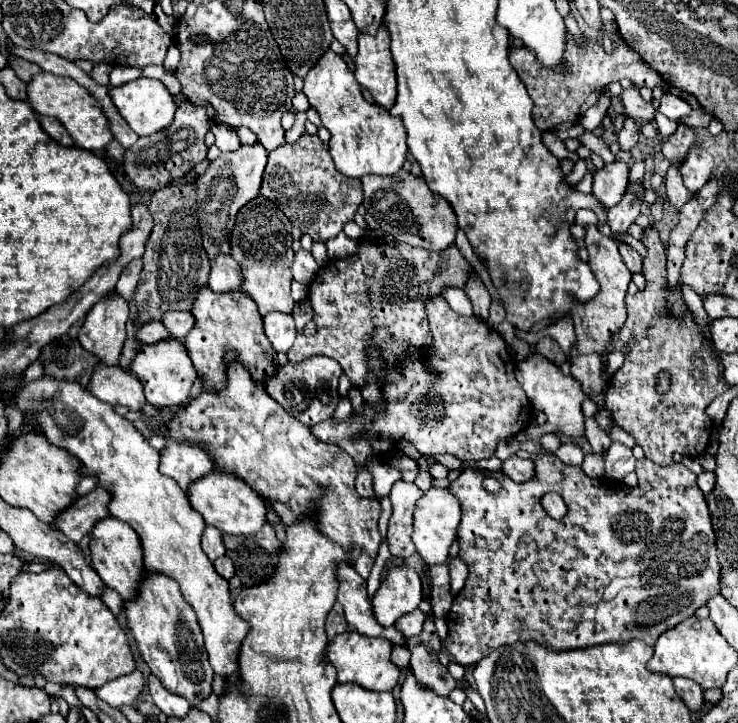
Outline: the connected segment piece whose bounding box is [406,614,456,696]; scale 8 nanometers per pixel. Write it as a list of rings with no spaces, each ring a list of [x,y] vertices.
[[[426,614],[422,632],[414,638],[408,638],[406,646],[412,654],[412,658],[410,658],[412,674],[420,680],[420,684],[432,688],[440,696],[448,696],[450,690],[456,688],[456,682],[450,676],[448,668],[438,662],[438,654],[440,654],[442,646],[440,646],[438,634],[436,634],[432,614]]]

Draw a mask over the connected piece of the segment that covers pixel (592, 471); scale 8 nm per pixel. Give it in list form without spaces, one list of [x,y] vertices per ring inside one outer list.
[[[588,454],[582,462],[582,470],[590,478],[604,476],[604,454]]]

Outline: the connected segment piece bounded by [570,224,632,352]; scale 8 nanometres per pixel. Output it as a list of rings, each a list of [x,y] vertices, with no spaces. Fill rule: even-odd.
[[[594,224],[586,226],[584,242],[586,242],[586,250],[588,250],[588,266],[594,272],[596,280],[600,282],[600,292],[588,302],[576,302],[570,308],[570,316],[572,316],[574,328],[576,328],[578,348],[582,352],[606,352],[608,338],[616,330],[620,330],[620,326],[624,324],[624,318],[626,318],[624,296],[628,292],[628,284],[630,284],[632,274],[626,268],[626,264],[622,262],[622,256],[618,252],[618,244],[612,238],[602,236],[598,226],[594,226]]]

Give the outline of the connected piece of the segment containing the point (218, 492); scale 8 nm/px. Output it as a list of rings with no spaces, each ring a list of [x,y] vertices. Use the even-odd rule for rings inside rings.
[[[216,470],[192,482],[186,490],[186,496],[190,506],[198,514],[202,514],[206,524],[218,528],[224,534],[256,534],[256,530],[260,530],[260,526],[266,522],[264,500],[240,480],[230,478],[226,474],[216,474]]]

